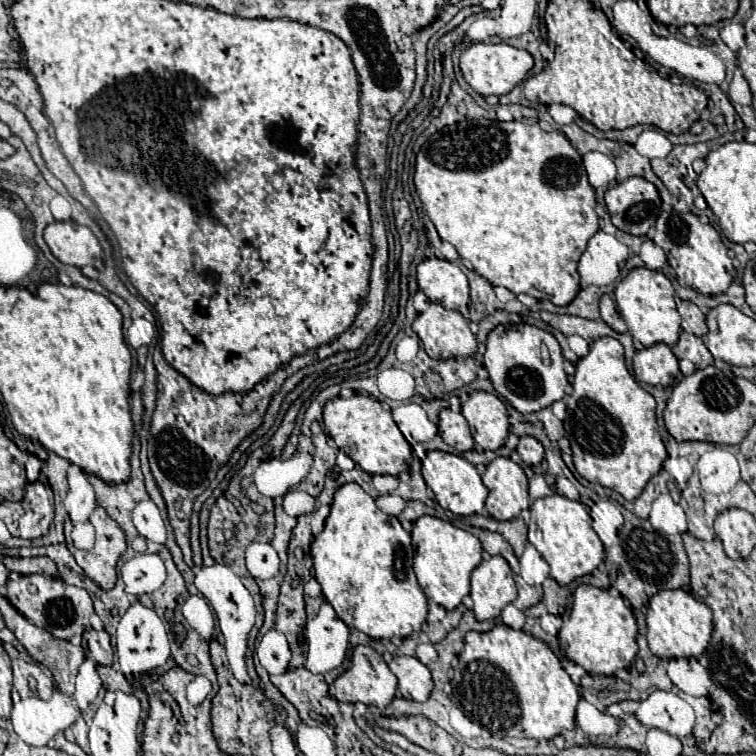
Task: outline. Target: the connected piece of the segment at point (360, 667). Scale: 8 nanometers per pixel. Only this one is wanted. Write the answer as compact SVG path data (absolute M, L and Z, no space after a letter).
M353 648L351 666L329 686L329 694L339 702L361 702L367 706L385 708L395 696L397 680L389 672L375 672L365 654Z

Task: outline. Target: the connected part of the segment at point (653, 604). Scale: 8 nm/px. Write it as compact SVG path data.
M683 588L663 590L649 598L647 604L647 642L659 658L697 658L709 644L713 622L711 608Z

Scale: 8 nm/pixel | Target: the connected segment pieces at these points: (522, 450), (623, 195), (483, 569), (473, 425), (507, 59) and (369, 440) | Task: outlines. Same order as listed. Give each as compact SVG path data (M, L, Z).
M521 436L519 446L517 446L517 454L521 456L521 460L527 466L537 466L543 460L543 446L533 436Z
M627 178L605 192L611 222L633 236L645 236L659 216L661 198L645 178Z
M491 556L471 572L471 598L477 620L497 618L515 596L517 586L503 556Z
M473 392L461 412L469 422L473 440L483 450L497 450L505 444L509 434L507 408L495 394Z
M491 42L471 44L461 54L463 78L481 96L489 96L489 94L503 96L503 94L511 92L519 82L523 82L527 78L527 72L531 68L533 68L533 56L527 50L515 48L515 46L509 46L509 44L503 44L503 42L501 44L491 44Z
M353 394L351 398L333 398L323 408L323 422L337 448L351 456L351 460L355 460L355 464L367 474L399 476L409 468L413 450L407 440L403 440L403 434L393 422L391 410L385 410L375 398L361 394Z

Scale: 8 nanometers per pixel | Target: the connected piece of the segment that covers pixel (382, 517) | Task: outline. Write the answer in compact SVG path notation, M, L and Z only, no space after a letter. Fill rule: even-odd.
M343 484L337 488L331 512L325 520L325 528L315 536L311 544L311 558L315 564L315 578L321 584L325 600L335 608L337 616L359 632L377 638L407 638L421 630L421 624L427 618L427 598L413 574L413 544L411 536L403 530L395 516L381 512L375 506L375 500L365 494L365 490L355 484Z

